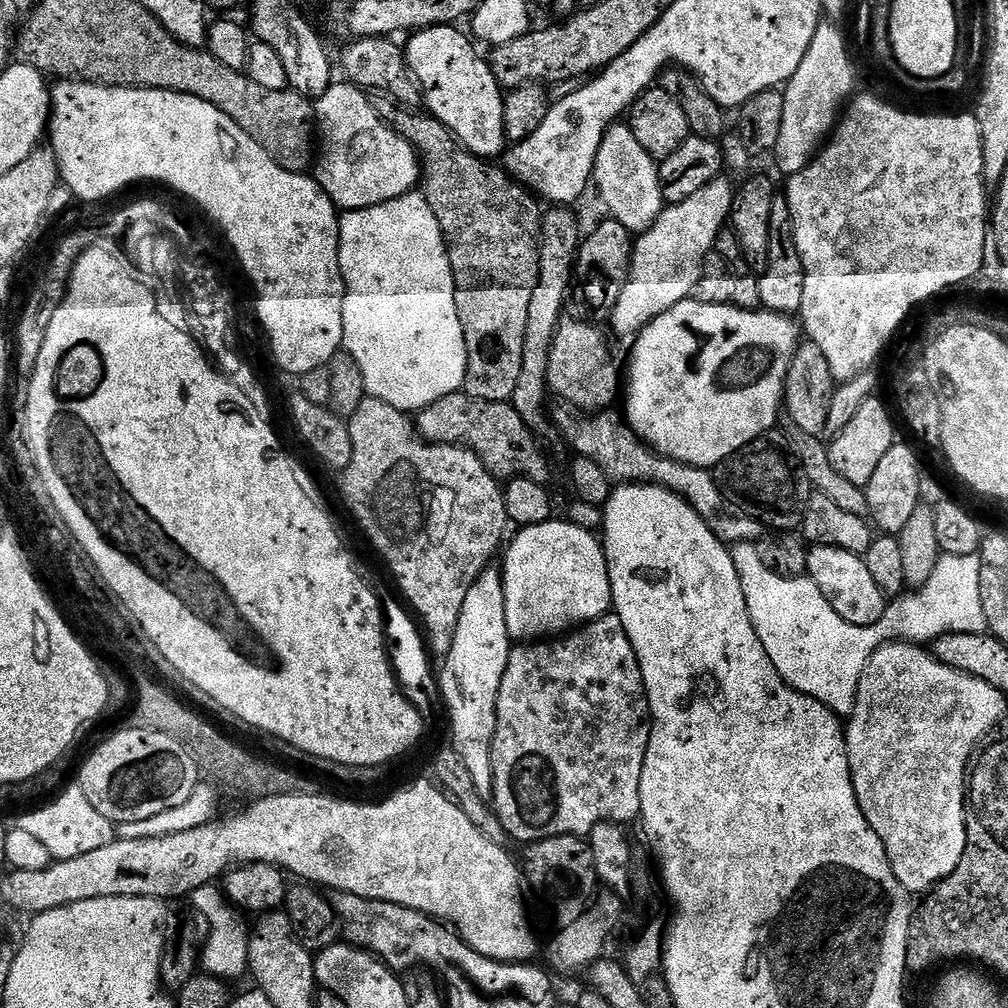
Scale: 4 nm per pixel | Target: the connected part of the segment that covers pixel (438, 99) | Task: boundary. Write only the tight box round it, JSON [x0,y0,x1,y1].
[406,24,506,158]

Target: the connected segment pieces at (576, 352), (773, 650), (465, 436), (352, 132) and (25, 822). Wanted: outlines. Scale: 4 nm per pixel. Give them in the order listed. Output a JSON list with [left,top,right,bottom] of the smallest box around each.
[[548,319,622,414],[731,544,988,718],[414,390,552,486],[314,82,421,210],[16,784,116,860]]

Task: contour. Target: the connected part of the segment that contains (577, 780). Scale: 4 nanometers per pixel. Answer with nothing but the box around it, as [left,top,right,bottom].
[492,614,652,841]

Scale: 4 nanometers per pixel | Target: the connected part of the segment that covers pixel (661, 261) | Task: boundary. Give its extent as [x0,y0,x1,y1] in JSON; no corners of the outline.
[610,178,734,338]

